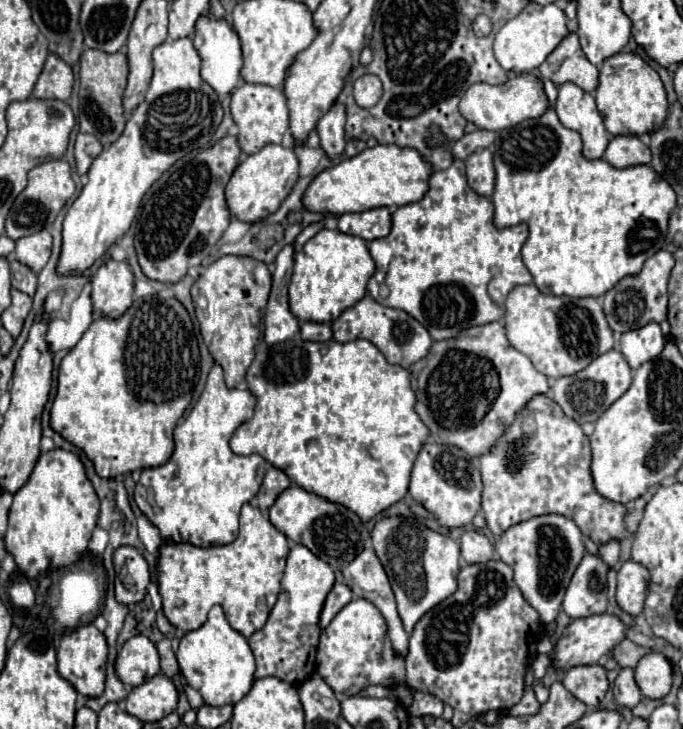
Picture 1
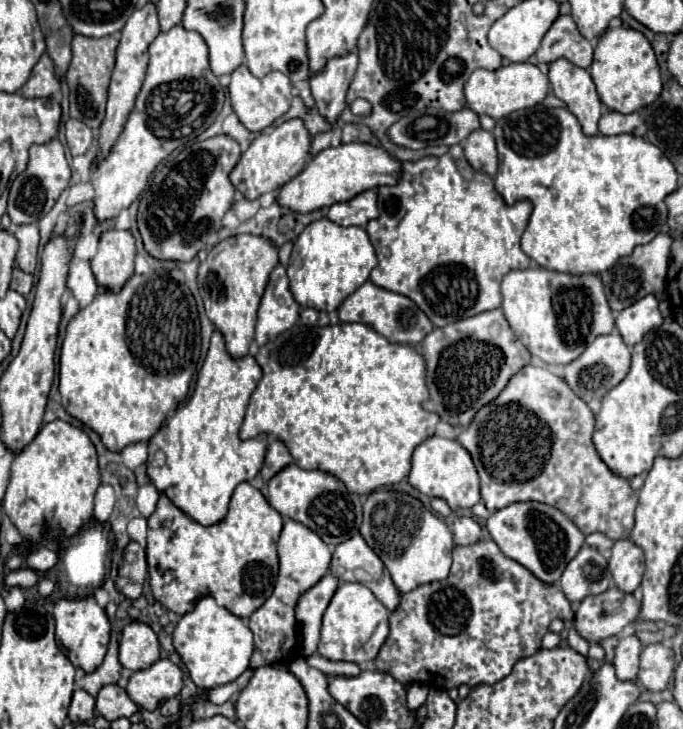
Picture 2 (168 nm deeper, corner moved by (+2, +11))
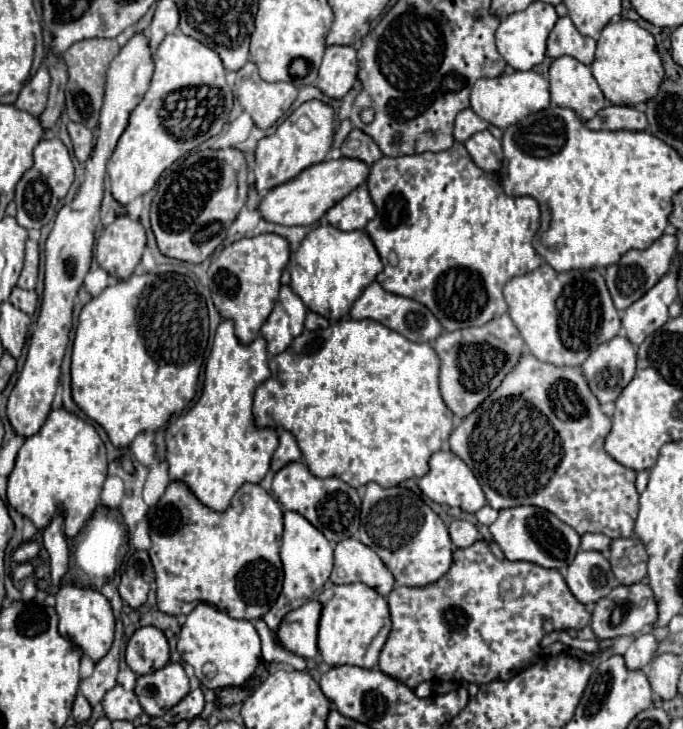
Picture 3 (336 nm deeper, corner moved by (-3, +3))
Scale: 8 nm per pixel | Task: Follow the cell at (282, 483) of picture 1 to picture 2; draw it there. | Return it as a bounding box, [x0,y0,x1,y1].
[261,440,293,482]

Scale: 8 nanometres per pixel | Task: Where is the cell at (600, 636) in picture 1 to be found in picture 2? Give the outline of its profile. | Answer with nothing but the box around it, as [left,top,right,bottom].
[575,588,639,642]

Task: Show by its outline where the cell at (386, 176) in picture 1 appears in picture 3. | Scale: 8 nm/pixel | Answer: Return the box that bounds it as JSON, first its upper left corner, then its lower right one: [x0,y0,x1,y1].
[258,160,366,226]

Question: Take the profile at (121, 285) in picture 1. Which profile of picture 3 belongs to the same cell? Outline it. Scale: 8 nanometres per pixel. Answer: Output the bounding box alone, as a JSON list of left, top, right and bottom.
[94,214,146,278]

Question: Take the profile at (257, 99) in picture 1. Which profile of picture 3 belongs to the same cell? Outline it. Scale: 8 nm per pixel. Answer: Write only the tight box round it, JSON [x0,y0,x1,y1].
[236,62,298,128]

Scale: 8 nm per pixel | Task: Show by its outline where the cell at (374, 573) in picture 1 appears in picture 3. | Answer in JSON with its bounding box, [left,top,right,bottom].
[330,538,394,596]

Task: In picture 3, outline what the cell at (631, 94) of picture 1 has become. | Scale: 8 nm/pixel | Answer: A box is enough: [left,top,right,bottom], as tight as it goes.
[590,20,664,104]

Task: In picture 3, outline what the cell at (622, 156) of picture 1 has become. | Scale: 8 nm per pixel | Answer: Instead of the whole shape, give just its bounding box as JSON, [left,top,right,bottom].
[586,104,646,130]

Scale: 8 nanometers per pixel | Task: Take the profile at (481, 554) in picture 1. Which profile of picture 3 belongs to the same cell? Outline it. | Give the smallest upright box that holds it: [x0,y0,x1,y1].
[448,520,478,548]

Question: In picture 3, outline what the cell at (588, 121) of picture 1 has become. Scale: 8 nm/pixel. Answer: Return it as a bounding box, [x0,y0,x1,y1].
[550,56,606,120]

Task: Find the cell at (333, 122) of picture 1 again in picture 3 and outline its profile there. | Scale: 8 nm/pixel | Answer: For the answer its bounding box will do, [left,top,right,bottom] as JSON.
[318,46,358,98]

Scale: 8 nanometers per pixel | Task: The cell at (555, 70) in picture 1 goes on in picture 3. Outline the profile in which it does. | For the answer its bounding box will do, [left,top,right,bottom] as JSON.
[548,16,596,64]

